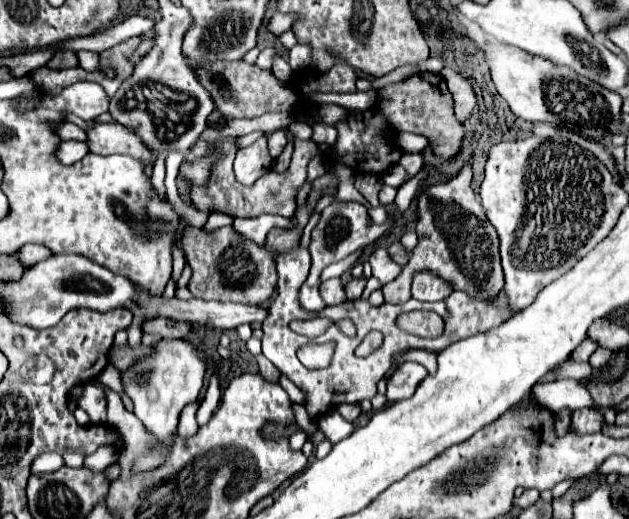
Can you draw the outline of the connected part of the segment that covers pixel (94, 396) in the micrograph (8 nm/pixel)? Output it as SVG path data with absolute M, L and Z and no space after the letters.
M93 379L83 385L83 395L79 399L79 407L83 407L89 413L91 423L105 423L107 399L105 399L105 387L99 379Z

